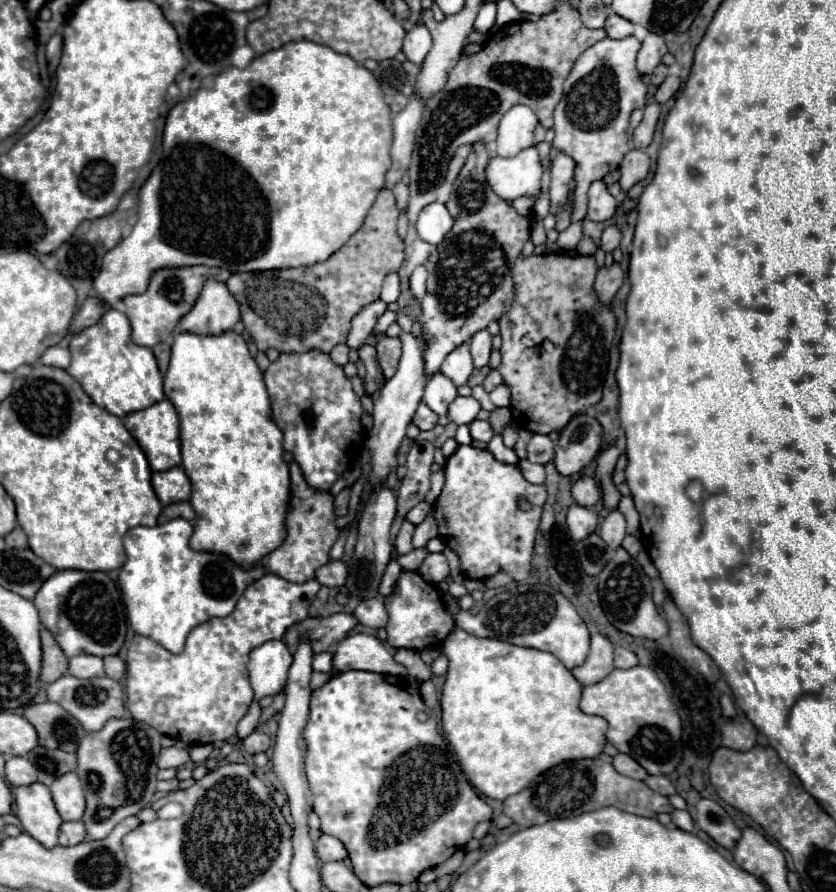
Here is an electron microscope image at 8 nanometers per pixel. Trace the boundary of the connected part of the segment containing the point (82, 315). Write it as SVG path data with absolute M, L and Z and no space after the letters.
M89 297L89 299L85 301L85 305L81 307L81 311L75 315L69 331L71 331L71 333L77 333L77 331L81 331L81 329L85 329L85 327L95 325L95 321L99 321L99 317L101 317L103 311L105 311L105 305L99 303L95 297Z

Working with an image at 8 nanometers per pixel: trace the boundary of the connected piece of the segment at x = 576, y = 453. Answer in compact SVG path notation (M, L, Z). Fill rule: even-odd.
M587 413L575 415L561 431L555 447L555 465L561 475L579 473L599 453L603 443L601 423Z

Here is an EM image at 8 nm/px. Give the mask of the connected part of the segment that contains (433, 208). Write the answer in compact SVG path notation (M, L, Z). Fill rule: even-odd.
M443 203L427 205L419 213L415 223L417 235L431 245L439 245L443 237L451 231L451 227L453 227L453 217L447 213L447 207Z

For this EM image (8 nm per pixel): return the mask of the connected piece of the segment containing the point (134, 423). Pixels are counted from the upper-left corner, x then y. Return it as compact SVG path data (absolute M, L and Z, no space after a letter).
M163 399L163 401L147 407L147 409L129 413L129 415L125 415L123 423L125 423L127 431L137 439L137 443L143 449L143 453L145 453L145 457L149 461L149 467L153 471L167 471L171 467L181 465L181 451L179 451L179 415L177 415L175 407L171 405L171 401Z

